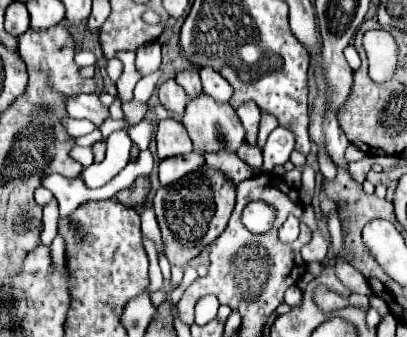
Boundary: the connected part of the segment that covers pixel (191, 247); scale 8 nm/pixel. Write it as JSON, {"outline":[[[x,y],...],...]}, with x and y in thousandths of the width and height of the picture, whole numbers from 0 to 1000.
{"outline":[[[499,496],[415,555],[396,555],[381,573],[376,614],[400,691],[405,763],[415,769],[420,786],[455,792],[553,685],[568,626],[577,614],[577,549],[563,531],[553,531],[538,507]]]}

